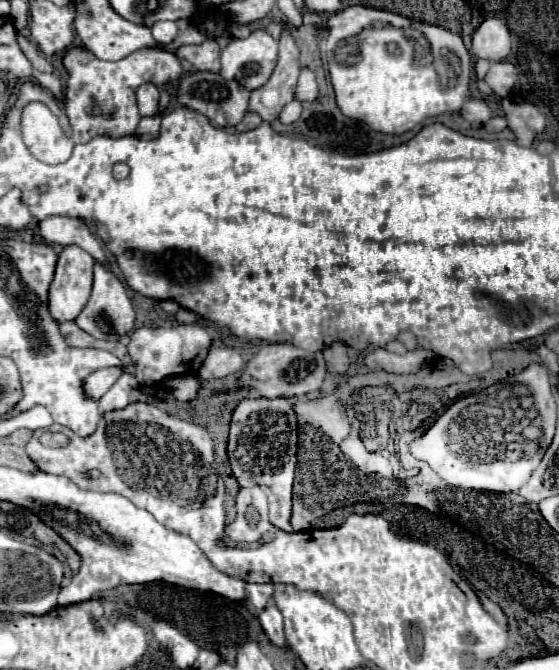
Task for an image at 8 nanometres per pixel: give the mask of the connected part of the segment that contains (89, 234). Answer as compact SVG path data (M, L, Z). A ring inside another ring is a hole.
M51 216L51 218L45 218L39 222L39 236L47 244L57 244L57 246L75 244L75 246L83 248L85 252L89 252L97 262L109 266L109 260L105 256L105 250L103 250L99 238L91 230L91 226L87 226L85 222L65 218L65 216Z

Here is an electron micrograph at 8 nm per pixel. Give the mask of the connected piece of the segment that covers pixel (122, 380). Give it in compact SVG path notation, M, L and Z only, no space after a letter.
M123 372L123 376L119 376L119 380L103 394L103 398L99 400L99 412L107 414L113 410L121 410L129 404L129 392L137 388L137 380L133 374Z

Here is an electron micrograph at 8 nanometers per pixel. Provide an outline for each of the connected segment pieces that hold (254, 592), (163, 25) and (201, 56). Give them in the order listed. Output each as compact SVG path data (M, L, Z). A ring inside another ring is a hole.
M247 584L247 602L257 610L263 610L273 594L273 584Z
M159 22L151 26L153 38L161 44L169 44L177 36L177 24L175 22Z
M209 38L203 42L203 48L191 48L189 52L189 62L197 68L197 70L209 70L209 72L219 72L219 56L221 56L221 48L219 44Z

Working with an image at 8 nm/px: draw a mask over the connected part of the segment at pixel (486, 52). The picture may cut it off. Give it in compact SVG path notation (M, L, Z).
M487 18L473 34L471 54L491 62L501 62L511 52L511 34L501 18Z

